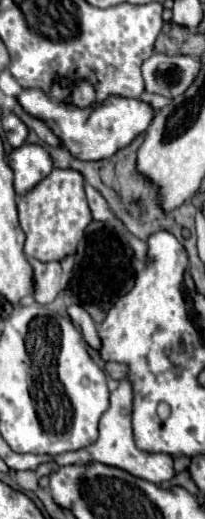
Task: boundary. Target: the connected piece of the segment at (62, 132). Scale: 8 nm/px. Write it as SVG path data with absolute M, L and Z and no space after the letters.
M23 89L17 95L17 101L31 117L45 121L47 127L59 137L61 145L73 157L85 159L85 161L99 161L99 159L111 157L115 151L127 147L137 135L145 133L145 129L149 127L153 119L153 111L147 103L139 99L127 99L127 97L115 97L115 95L83 109L73 103L53 101L41 89Z

